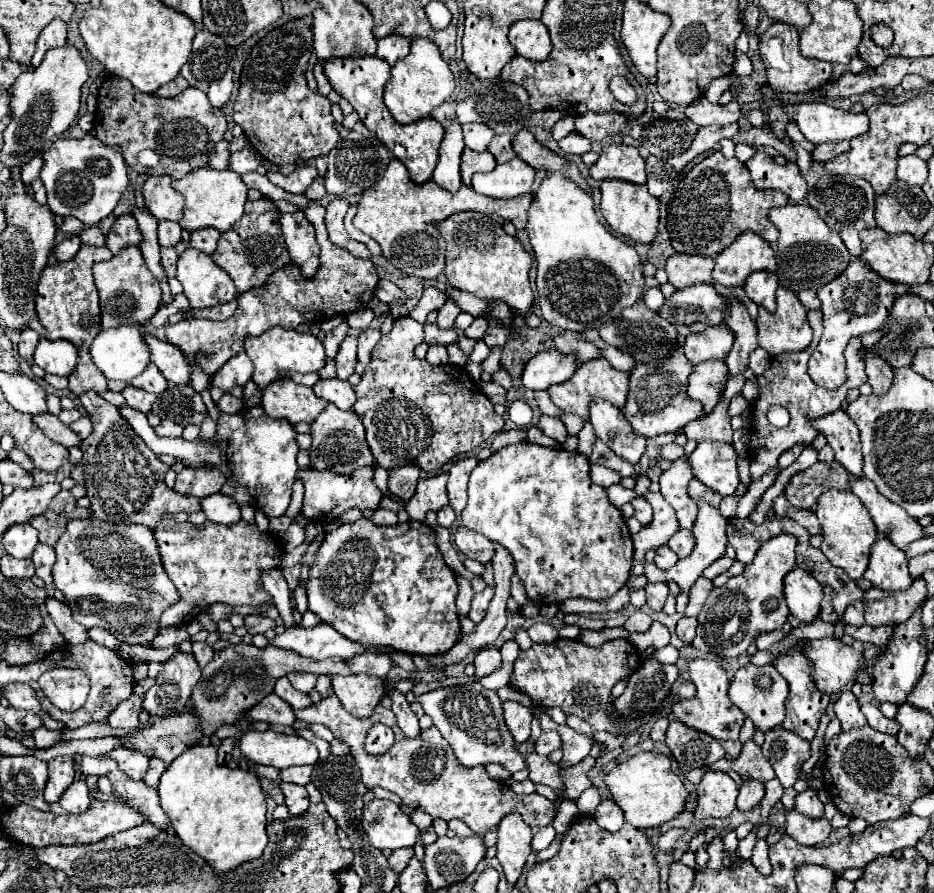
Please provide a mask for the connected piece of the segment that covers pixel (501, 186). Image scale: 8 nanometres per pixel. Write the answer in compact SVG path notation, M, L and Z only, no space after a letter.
M520 158L498 164L492 172L476 172L472 188L490 198L516 198L528 194L534 182L534 168Z

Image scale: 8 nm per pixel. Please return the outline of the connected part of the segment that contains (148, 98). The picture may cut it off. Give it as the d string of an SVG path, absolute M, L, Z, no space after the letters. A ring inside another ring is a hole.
M106 76L102 86L100 86L100 92L98 92L98 108L96 108L94 130L96 130L96 138L100 138L102 142L106 142L110 146L120 146L126 164L130 168L134 168L136 172L142 172L142 174L148 174L148 176L170 174L172 178L178 180L178 178L184 178L188 172L208 164L210 152L214 150L214 146L220 140L224 140L224 132L228 130L228 122L226 122L226 114L220 108L214 108L208 102L208 96L198 88L188 88L174 98L160 98L160 96L154 96L154 94L142 94L124 78ZM146 148L150 148L158 154L158 166L156 168L142 168L138 164L136 156L138 156L138 152L142 152Z

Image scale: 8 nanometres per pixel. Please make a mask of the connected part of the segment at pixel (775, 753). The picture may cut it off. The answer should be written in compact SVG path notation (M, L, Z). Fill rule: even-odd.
M776 726L766 732L762 754L770 760L776 778L784 788L792 788L798 780L798 768L810 758L810 742Z

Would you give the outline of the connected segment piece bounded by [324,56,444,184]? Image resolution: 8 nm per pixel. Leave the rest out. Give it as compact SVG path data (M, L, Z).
M364 56L364 58L330 58L324 62L324 74L328 76L332 88L348 98L352 108L358 112L362 124L406 166L410 178L416 184L424 184L432 178L432 172L436 168L438 160L438 148L440 140L444 138L444 128L434 118L422 118L418 122L412 122L410 126L398 124L388 108L382 102L384 86L390 78L390 64L376 56Z

